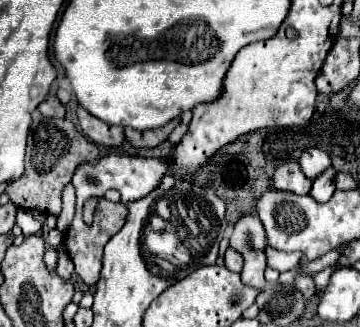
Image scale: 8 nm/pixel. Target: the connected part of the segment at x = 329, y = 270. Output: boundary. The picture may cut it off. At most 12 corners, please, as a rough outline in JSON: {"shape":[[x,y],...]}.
{"shape":[[327,267],[313,278],[316,292],[327,286],[331,275],[337,269]]}

